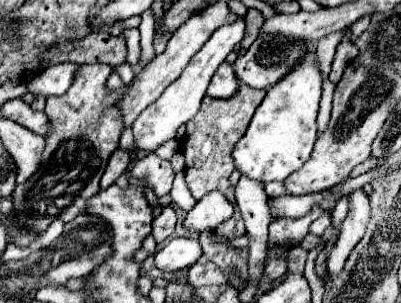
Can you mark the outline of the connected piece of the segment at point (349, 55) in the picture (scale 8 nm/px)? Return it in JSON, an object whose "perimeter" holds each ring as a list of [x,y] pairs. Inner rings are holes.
{"perimeter":[[[347,27],[345,29],[345,33],[343,35],[341,43],[338,45],[332,66],[331,72],[328,76],[329,80],[333,84],[337,84],[348,64],[355,59],[358,55],[358,49],[354,46],[354,44],[350,41],[351,31],[350,28]]]}

